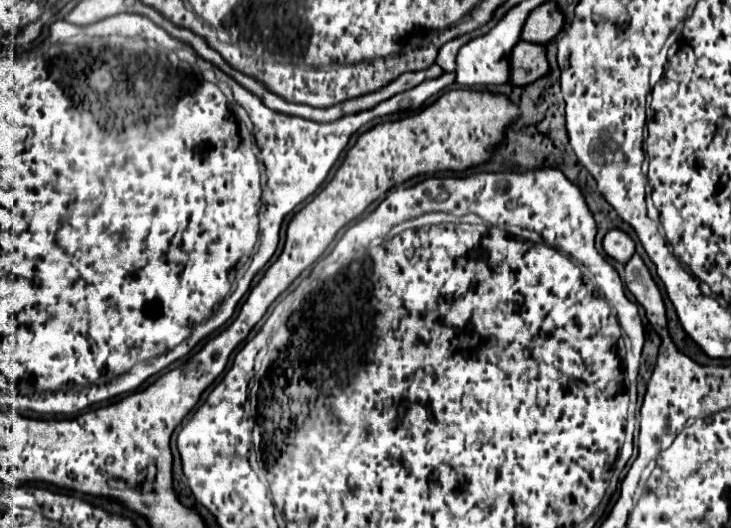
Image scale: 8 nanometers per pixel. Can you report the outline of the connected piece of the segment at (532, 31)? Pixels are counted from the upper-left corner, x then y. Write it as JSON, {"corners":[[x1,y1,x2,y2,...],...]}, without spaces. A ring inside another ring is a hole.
{"corners":[[546,1,528,15,528,19,522,27,520,39,544,45,562,29,562,23,564,23,564,17,562,17,558,5,552,1]]}

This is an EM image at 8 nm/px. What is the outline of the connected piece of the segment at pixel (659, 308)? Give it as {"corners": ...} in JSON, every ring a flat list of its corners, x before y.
{"corners":[[634,253,630,257,630,261,626,263,626,273,624,273,624,281,628,291,636,297,636,301,644,307,646,317,652,325,652,329,660,331,666,329,666,309,664,309,664,301,662,295,656,287,656,283,650,277,648,267,644,265,644,261,640,259,638,253]]}

